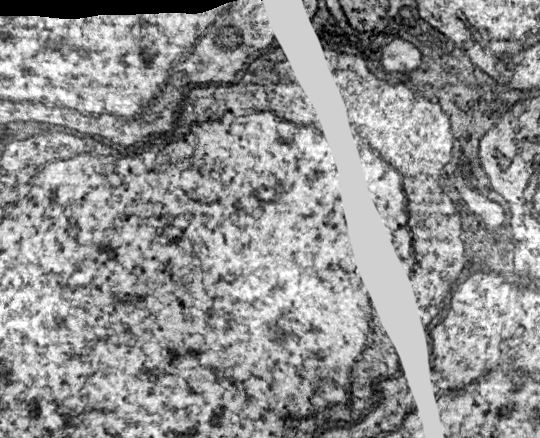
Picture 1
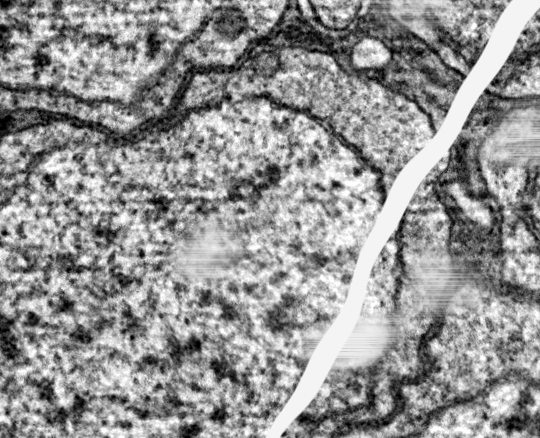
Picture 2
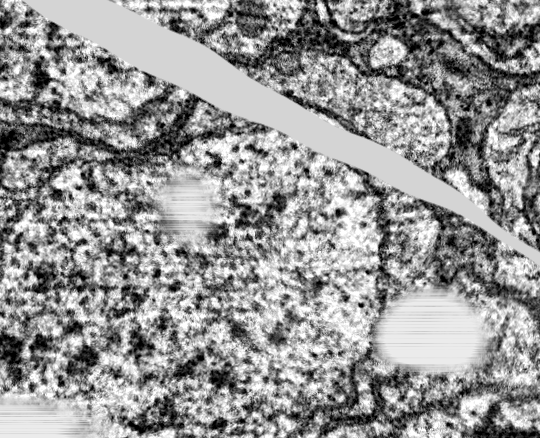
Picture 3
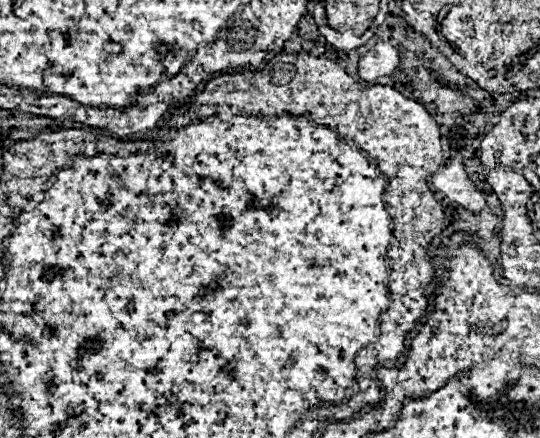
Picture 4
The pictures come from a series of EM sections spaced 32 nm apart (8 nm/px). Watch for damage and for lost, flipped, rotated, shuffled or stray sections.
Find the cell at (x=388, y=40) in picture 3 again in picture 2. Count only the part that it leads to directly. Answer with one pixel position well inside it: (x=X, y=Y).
(x=370, y=53)

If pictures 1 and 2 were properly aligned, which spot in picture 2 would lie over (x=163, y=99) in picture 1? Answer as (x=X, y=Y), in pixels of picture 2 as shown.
(x=165, y=85)

